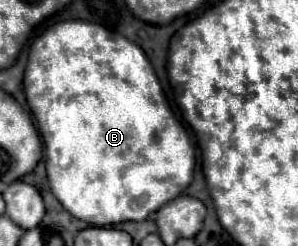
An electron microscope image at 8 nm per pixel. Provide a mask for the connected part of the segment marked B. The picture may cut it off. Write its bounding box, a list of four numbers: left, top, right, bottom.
[23,19,195,227]

